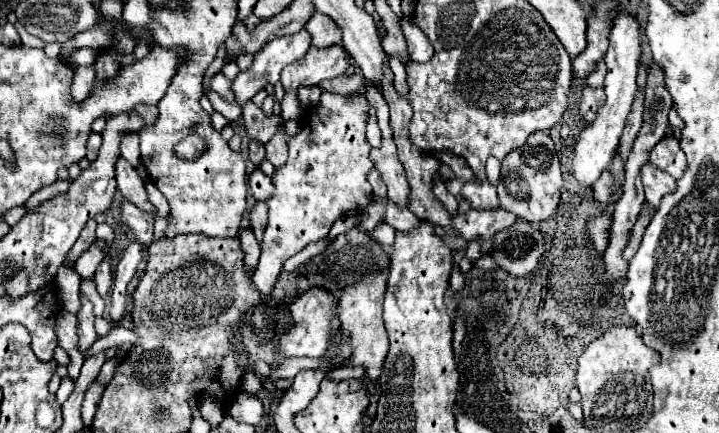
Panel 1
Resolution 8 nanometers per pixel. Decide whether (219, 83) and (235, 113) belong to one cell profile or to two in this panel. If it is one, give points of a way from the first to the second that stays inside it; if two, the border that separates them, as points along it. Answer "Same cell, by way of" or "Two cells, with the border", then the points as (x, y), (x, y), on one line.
Two cells, with the border (209, 88), (212, 88), (214, 91), (218, 92), (222, 99), (226, 100), (227, 102), (230, 102), (231, 104), (235, 102)

